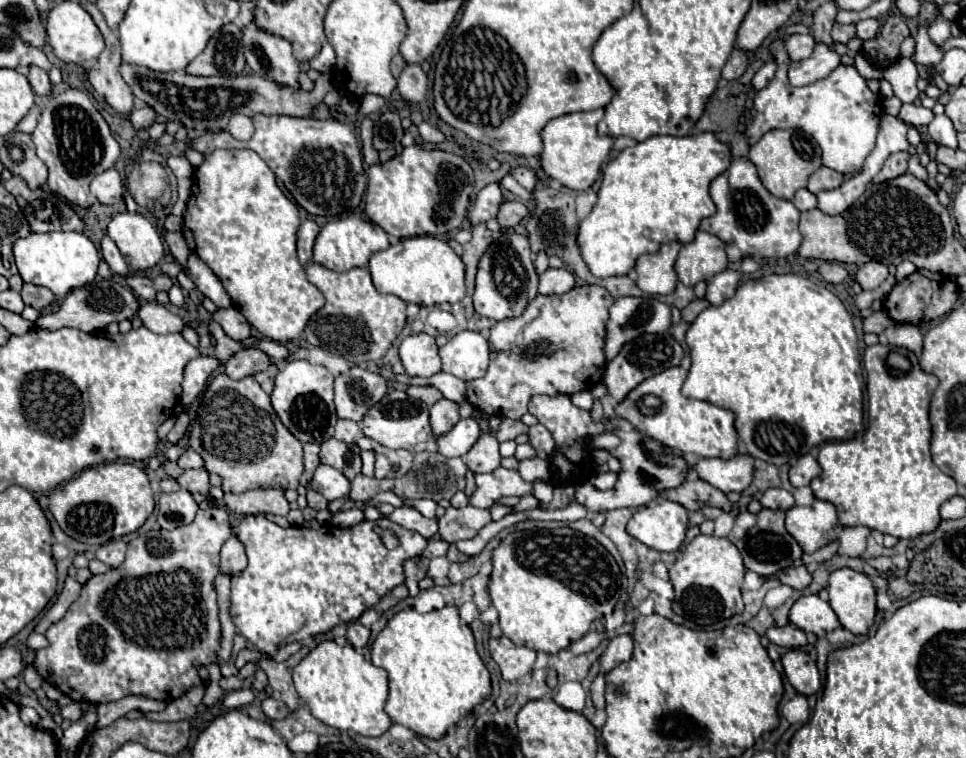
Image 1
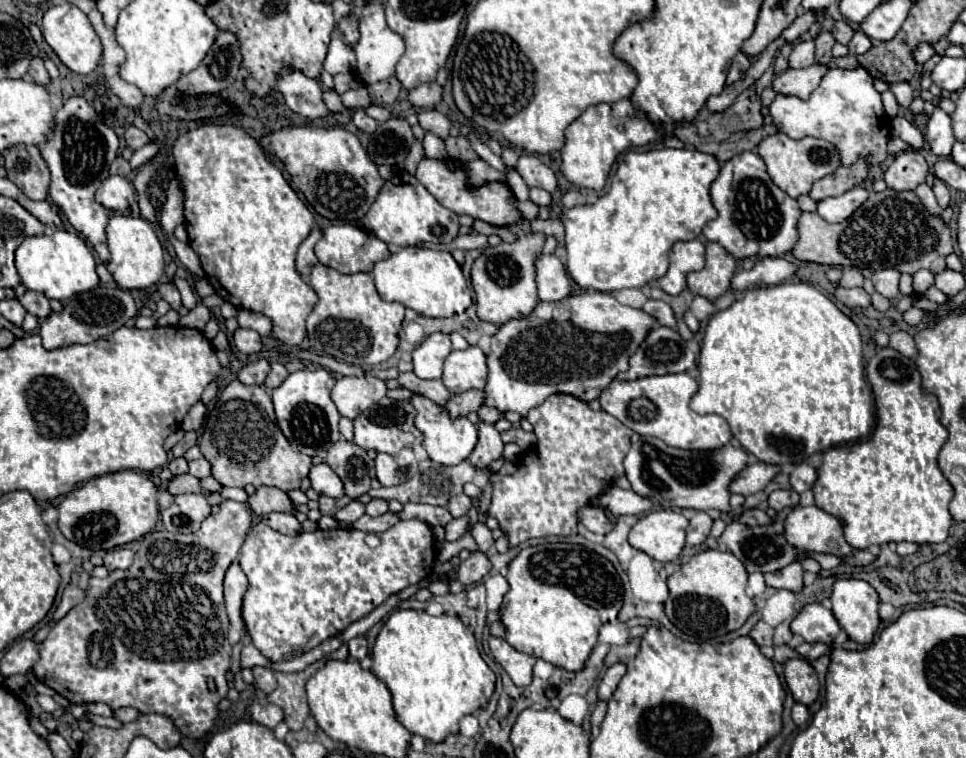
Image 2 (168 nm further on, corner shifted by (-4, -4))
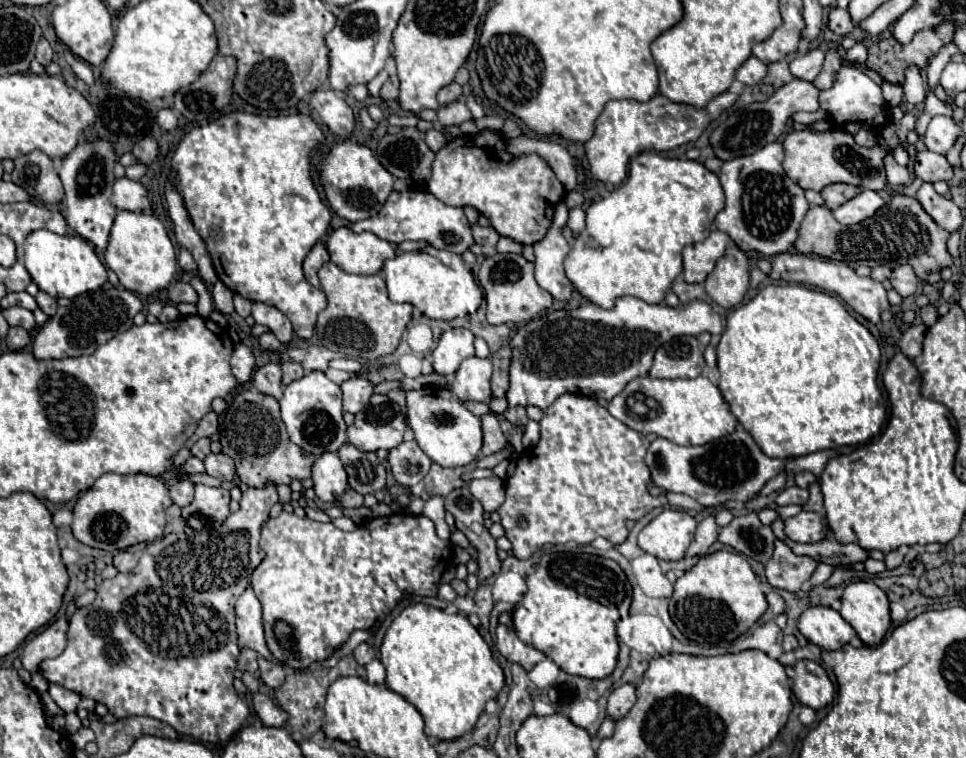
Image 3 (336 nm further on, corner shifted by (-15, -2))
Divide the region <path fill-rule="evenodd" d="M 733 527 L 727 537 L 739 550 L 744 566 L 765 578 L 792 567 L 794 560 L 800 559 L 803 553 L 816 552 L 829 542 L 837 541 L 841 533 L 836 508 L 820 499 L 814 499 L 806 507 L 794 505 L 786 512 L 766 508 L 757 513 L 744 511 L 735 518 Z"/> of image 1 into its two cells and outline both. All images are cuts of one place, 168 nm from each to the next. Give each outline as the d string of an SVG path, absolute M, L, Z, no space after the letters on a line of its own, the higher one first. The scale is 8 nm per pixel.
M814 499L810 506L794 505L786 511L785 528L805 554L837 541L837 535L841 533L836 508L832 503L820 499Z
M762 508L757 513L744 511L735 518L733 527L727 536L728 540L739 550L747 570L762 577L787 570L792 567L794 560L803 556L802 548L785 528L785 512L782 510Z

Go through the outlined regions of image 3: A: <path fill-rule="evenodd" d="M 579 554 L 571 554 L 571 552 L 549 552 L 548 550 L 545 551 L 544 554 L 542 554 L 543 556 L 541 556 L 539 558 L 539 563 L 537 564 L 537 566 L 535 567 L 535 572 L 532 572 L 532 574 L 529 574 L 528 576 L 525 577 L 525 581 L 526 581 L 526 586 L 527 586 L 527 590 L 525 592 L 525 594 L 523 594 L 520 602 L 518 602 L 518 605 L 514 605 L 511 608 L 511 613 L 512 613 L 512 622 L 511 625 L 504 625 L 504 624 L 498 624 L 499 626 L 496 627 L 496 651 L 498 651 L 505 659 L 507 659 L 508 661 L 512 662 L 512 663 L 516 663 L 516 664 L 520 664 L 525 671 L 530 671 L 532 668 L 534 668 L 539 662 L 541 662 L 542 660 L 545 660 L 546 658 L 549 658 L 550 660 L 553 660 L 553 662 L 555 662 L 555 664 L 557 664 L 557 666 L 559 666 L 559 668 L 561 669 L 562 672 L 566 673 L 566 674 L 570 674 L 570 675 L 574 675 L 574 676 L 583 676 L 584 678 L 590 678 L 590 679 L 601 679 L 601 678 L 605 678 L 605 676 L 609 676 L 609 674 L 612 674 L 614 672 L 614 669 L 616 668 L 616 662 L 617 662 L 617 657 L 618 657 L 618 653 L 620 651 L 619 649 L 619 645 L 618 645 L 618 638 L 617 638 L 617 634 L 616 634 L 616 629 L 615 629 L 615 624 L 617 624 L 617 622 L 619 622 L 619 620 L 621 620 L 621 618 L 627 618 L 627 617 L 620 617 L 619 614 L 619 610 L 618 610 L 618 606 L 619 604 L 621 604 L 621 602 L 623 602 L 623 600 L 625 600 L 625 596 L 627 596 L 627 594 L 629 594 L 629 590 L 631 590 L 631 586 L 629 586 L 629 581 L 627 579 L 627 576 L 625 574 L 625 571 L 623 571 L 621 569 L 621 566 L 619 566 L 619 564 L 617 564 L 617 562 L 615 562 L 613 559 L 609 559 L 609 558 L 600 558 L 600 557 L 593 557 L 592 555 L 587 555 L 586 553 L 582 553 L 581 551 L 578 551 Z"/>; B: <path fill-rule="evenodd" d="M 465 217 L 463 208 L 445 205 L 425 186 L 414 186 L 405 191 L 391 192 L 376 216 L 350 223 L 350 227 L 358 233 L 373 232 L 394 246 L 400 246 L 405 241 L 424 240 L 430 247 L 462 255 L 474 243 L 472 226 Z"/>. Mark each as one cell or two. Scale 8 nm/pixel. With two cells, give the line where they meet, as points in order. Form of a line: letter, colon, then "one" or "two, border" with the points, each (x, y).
A: two, border (511, 625), (516, 635), (522, 641), (532, 645), (546, 657)
B: one

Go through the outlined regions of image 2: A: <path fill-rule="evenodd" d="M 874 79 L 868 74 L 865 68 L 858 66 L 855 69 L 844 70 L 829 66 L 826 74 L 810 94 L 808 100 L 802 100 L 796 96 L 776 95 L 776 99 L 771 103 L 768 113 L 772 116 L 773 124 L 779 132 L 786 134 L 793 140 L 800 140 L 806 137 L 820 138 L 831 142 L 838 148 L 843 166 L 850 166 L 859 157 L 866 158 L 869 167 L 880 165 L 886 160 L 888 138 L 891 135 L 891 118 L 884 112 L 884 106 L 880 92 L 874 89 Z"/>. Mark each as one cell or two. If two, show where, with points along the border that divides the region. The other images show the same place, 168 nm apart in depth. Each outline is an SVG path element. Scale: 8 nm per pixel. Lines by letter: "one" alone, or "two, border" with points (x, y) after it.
A: one

